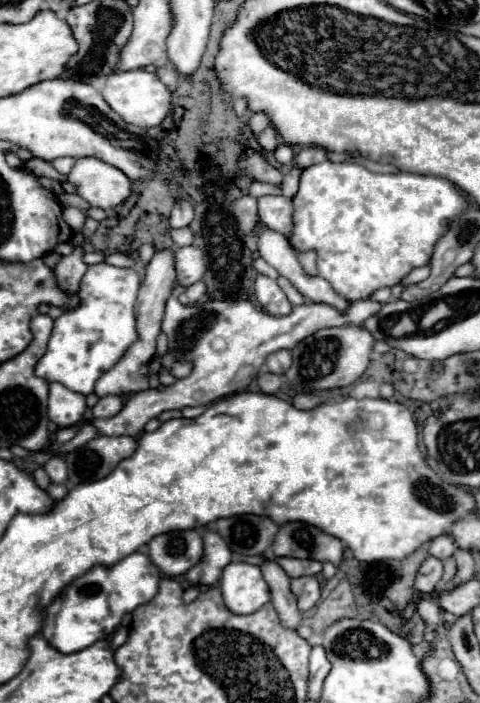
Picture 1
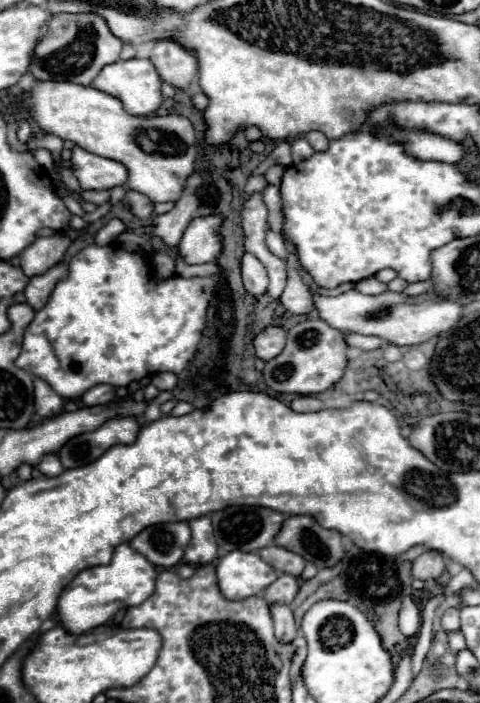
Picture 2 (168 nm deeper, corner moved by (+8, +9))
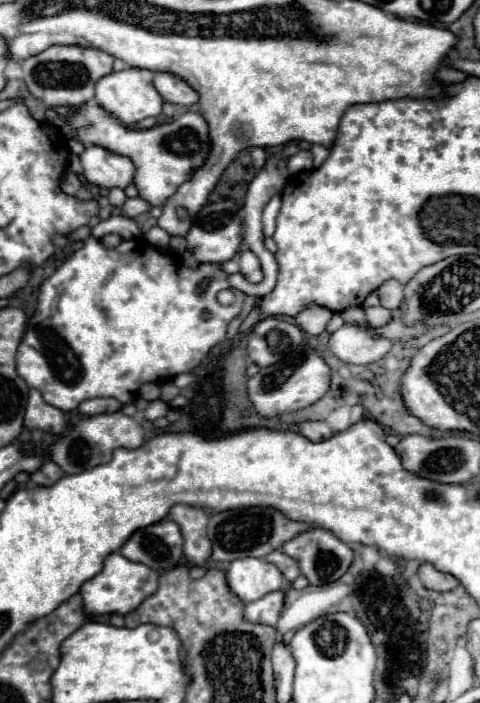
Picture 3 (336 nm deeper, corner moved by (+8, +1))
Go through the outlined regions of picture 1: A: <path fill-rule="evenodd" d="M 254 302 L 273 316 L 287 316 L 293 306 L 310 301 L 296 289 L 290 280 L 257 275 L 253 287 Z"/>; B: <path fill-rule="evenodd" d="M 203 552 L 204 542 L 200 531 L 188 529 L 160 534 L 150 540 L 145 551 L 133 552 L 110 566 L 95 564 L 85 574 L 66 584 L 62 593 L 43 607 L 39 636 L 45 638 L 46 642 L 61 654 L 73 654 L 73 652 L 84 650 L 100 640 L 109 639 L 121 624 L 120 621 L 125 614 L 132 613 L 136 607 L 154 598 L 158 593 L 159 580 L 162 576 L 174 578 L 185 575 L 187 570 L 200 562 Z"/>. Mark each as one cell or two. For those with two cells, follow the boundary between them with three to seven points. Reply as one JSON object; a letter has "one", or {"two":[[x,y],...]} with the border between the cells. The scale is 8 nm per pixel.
{"A":{"two":[[277,279],[277,285],[293,305]]},"B":{"two":[[145,551],[149,560],[162,575]]}}

